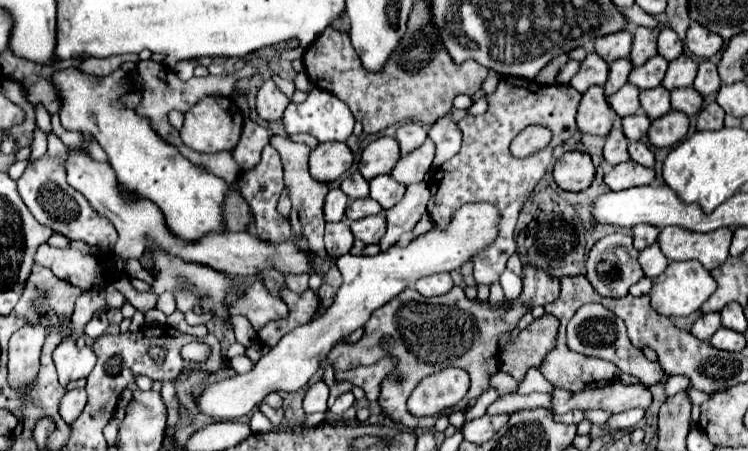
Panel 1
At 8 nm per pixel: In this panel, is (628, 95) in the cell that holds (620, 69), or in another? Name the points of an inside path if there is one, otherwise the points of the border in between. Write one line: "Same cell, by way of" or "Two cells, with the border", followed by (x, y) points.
Two cells, with the border (607, 96), (613, 95), (614, 93), (616, 93), (616, 91), (619, 91), (626, 83), (629, 82)

